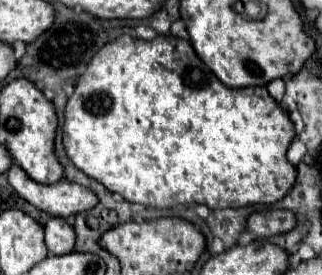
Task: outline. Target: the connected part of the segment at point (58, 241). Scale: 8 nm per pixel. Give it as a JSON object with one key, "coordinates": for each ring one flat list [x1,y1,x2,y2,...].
{"coordinates":[[51,217,45,223,45,243,53,255,65,255,75,249,75,229,67,219]]}

